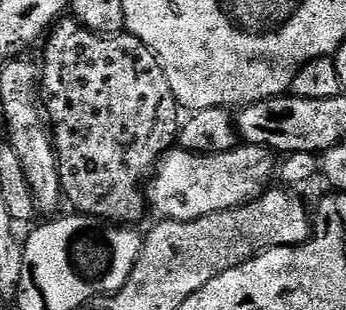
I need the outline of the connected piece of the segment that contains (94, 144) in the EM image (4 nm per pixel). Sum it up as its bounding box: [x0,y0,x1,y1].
[39,17,179,225]

